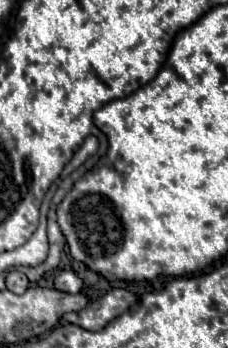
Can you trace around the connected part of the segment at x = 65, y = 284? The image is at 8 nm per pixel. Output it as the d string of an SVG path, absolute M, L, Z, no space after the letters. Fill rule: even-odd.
M63 270L61 274L57 274L55 278L55 288L61 292L69 292L69 294L77 294L83 288L83 280L73 272L73 270Z

